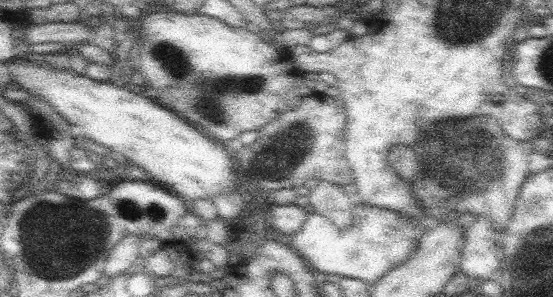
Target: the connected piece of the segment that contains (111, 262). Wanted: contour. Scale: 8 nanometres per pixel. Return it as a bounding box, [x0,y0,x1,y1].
[104,234,149,278]

